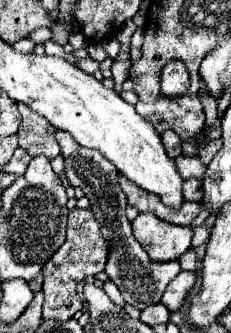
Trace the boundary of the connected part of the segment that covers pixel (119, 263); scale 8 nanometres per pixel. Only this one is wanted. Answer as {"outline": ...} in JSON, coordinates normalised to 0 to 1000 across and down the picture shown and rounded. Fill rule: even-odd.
{"outline":[[[346,441],[338,459],[277,471],[277,508],[286,532],[312,562],[346,562],[364,586],[390,598],[390,628],[416,652],[416,664],[442,682],[442,712],[468,724],[476,772],[459,790],[459,820],[476,844],[494,844],[537,886],[545,910],[580,916],[589,928],[632,928],[641,916],[667,916],[693,904],[719,856],[779,820],[771,784],[727,784],[727,790],[667,790],[632,766],[632,754],[597,736],[597,724],[571,706],[563,664],[537,640],[545,628],[545,586],[528,580],[511,556],[511,508],[476,483],[442,471],[416,447],[372,447]]]}

